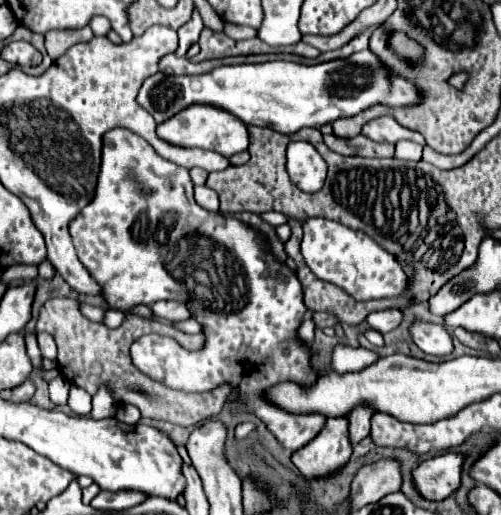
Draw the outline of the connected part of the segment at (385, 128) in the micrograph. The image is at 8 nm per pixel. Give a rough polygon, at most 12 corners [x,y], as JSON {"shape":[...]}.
{"shape":[[390,116],[370,120],[362,134],[376,142],[412,140],[426,144],[422,134],[402,128]]}

